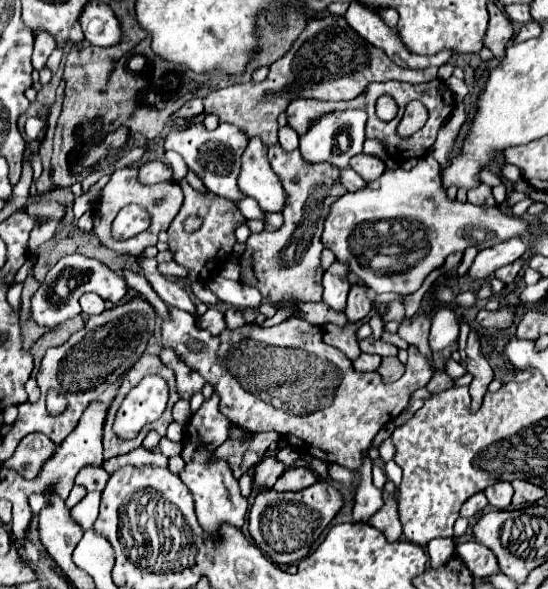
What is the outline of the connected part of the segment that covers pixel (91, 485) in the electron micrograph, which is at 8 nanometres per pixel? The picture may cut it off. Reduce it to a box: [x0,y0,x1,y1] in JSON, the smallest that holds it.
[75,466,109,490]

